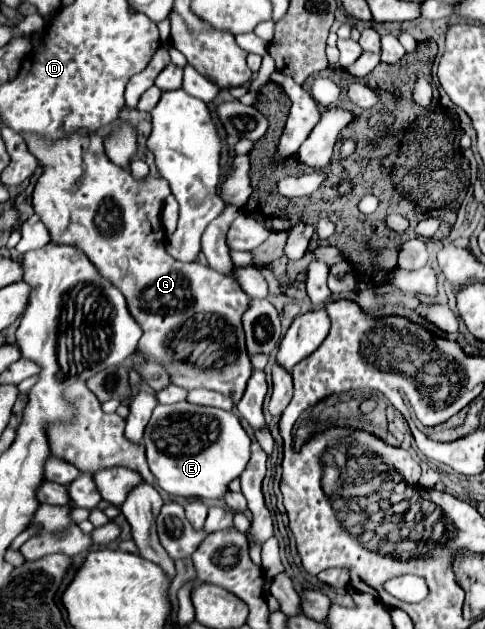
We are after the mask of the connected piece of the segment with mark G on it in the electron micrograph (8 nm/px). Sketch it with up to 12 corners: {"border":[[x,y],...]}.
{"border":[[28,143],[32,207],[122,291],[138,353],[238,403],[234,279],[166,253],[168,181]]}

